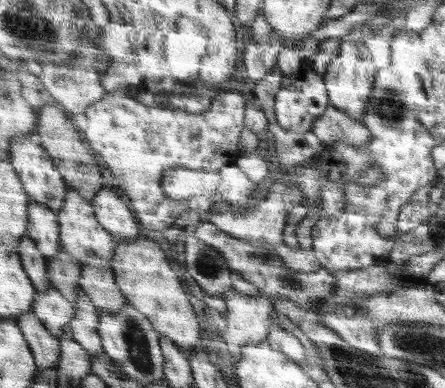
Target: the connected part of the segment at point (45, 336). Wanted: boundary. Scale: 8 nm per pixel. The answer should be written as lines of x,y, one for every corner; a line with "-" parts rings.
36,312
24,314
17,321
31,343
39,368
54,370
60,355
58,337
48,331
46,324
37,316

